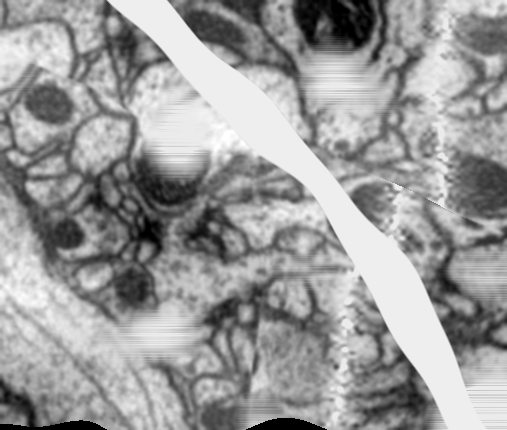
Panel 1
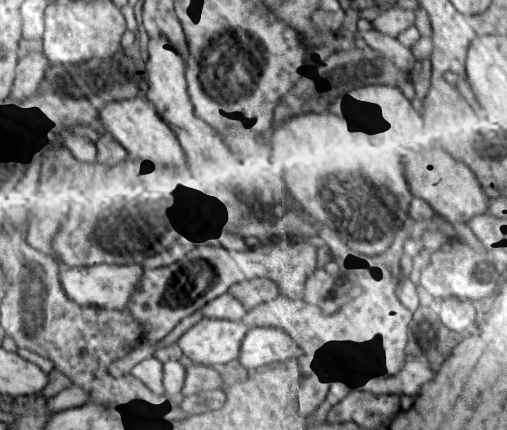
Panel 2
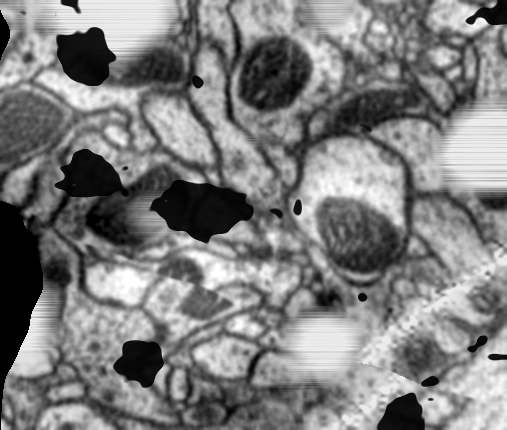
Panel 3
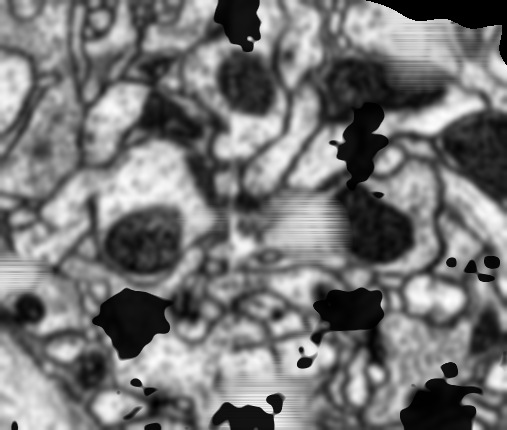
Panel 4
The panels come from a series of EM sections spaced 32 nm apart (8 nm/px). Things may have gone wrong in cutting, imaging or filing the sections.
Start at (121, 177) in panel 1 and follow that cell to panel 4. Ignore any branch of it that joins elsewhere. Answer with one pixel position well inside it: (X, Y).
(87, 250)

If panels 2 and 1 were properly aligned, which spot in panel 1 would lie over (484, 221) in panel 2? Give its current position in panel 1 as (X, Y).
(69, 178)

